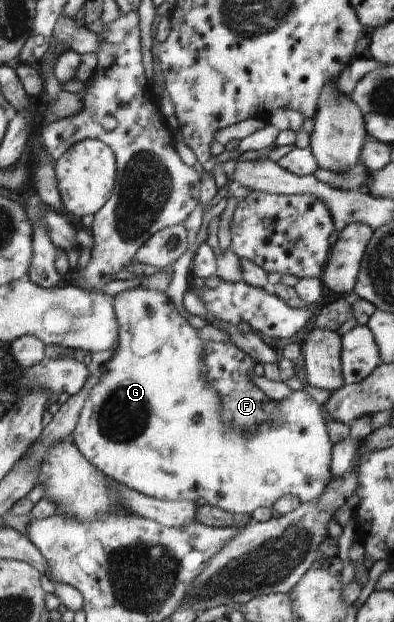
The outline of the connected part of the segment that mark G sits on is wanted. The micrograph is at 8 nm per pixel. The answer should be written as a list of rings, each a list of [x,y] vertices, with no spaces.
[[[139,286],[117,293],[113,296],[113,300],[116,316],[122,326],[122,330],[119,331],[118,345],[110,360],[104,364],[105,372],[102,374],[102,378],[98,380],[98,384],[88,394],[88,398],[86,398],[86,402],[82,406],[76,428],[74,428],[70,437],[78,446],[80,452],[100,472],[113,479],[115,483],[124,484],[124,486],[128,486],[128,488],[140,494],[158,500],[186,500],[196,503],[200,498],[203,498],[204,502],[210,506],[239,515],[251,515],[260,507],[273,509],[273,504],[278,502],[279,498],[284,495],[297,496],[301,503],[316,504],[319,502],[326,484],[332,480],[330,452],[333,449],[333,444],[330,442],[328,434],[326,434],[326,420],[324,419],[324,412],[320,408],[321,404],[318,404],[307,391],[289,391],[286,400],[277,402],[280,411],[283,413],[280,426],[264,424],[254,434],[236,432],[236,429],[232,428],[231,425],[224,424],[222,397],[219,392],[216,392],[215,388],[212,388],[211,384],[208,384],[206,369],[203,368],[204,340],[198,334],[199,329],[178,312],[172,300],[164,292],[156,292],[156,290],[148,290]]]

